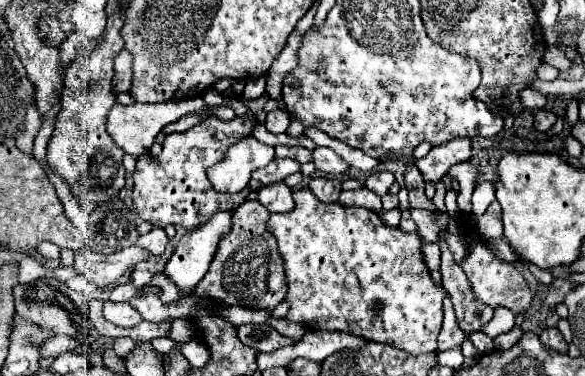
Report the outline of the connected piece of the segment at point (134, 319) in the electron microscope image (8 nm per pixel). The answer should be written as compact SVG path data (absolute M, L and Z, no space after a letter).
M113 301L103 303L103 317L119 327L133 327L141 321L141 315L129 303L113 303Z

